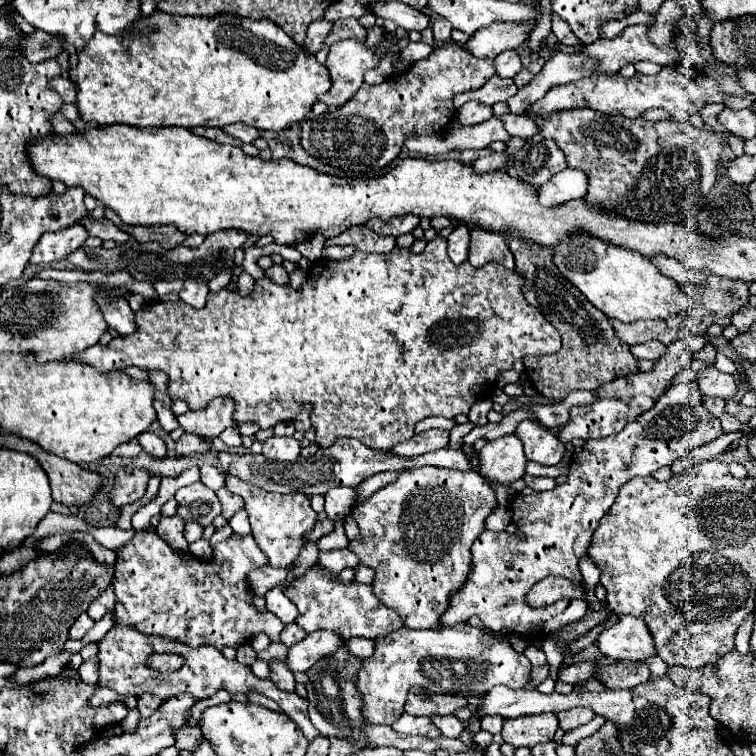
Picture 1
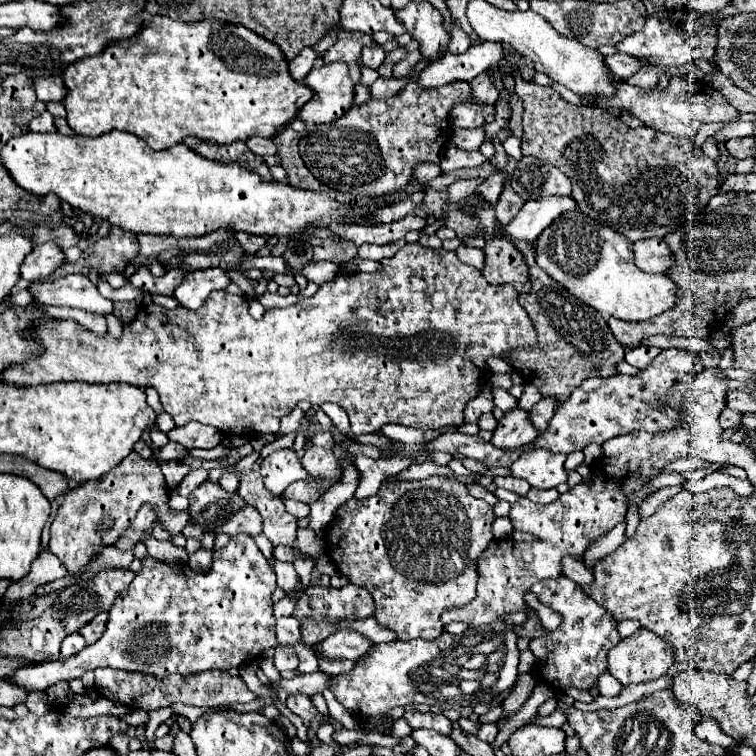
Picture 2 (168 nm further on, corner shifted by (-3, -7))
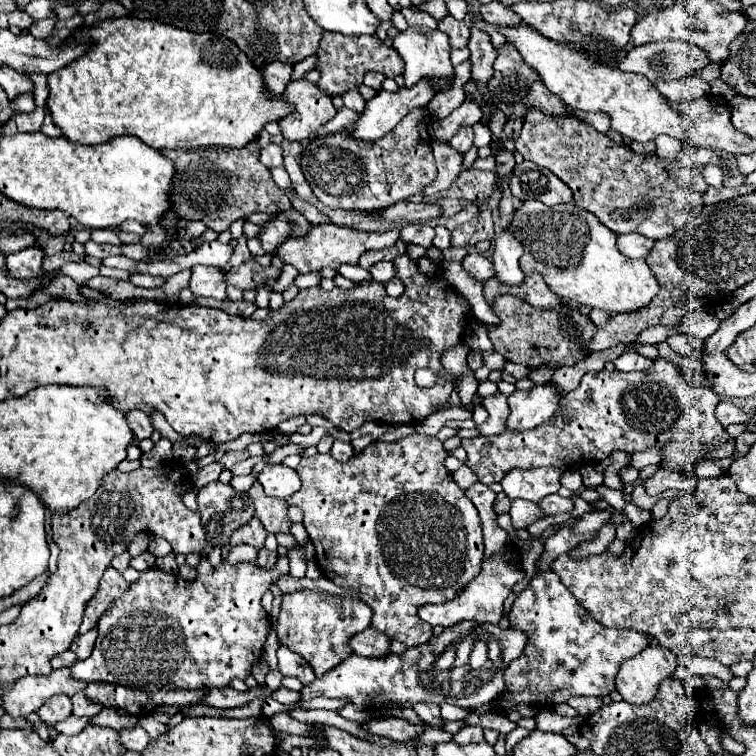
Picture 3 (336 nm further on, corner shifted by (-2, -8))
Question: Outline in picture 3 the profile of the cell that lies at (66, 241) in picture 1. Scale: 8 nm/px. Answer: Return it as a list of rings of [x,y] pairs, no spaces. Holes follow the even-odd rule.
[[[29,246],[15,254],[7,254],[5,266],[7,266],[7,274],[15,278],[31,280],[41,274],[41,262],[43,262],[43,250],[37,246]]]

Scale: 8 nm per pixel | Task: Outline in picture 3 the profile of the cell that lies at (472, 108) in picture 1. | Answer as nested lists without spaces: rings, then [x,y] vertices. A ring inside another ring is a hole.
[[[433,142],[431,148],[433,148],[435,164],[437,164],[437,178],[423,190],[427,198],[447,190],[457,180],[461,172],[461,160],[463,160],[463,156],[455,154],[455,150],[451,150],[451,146],[445,142]]]

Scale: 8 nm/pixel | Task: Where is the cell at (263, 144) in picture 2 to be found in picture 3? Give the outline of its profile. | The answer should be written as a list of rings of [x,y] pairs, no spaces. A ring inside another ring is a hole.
[[[267,144],[267,146],[261,150],[261,162],[263,162],[263,166],[267,166],[267,168],[281,166],[281,164],[283,164],[281,148],[279,148],[277,144]]]

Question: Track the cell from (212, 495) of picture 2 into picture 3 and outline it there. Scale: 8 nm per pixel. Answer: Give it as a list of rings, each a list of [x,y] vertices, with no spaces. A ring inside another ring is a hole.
[[[211,482],[197,494],[199,512],[207,542],[225,546],[235,530],[245,526],[255,516],[255,506],[247,492],[237,492],[229,484]]]

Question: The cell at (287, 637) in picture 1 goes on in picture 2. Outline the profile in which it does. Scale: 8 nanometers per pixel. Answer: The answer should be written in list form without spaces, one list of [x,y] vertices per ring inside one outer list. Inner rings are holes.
[[[278,645],[276,647],[276,655],[274,655],[274,665],[278,671],[286,671],[286,669],[298,669],[298,655],[294,653],[294,649],[290,645]]]

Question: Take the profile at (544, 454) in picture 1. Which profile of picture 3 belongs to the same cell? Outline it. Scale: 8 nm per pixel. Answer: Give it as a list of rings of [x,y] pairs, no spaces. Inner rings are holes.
[[[553,466],[549,468],[531,468],[531,470],[511,470],[507,478],[503,478],[503,494],[509,500],[523,498],[531,502],[539,502],[541,498],[555,494],[561,484],[559,484],[561,470],[555,470]]]

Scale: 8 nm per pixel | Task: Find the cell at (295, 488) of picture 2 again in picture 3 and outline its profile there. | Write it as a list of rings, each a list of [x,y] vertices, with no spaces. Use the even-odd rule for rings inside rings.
[[[411,434],[407,438],[401,438],[397,442],[373,442],[369,444],[363,452],[355,454],[349,462],[337,462],[331,454],[315,454],[315,456],[303,456],[299,466],[295,468],[295,472],[301,478],[301,490],[297,490],[291,498],[287,498],[289,504],[299,506],[305,512],[305,528],[309,532],[309,538],[315,546],[315,560],[319,564],[319,568],[323,570],[323,574],[335,582],[337,586],[343,588],[353,588],[361,594],[361,600],[371,606],[373,610],[373,622],[371,626],[375,630],[385,632],[389,638],[403,642],[407,648],[417,646],[417,644],[425,644],[433,632],[429,624],[423,624],[417,616],[417,608],[423,604],[443,604],[447,600],[453,600],[455,596],[459,596],[459,592],[471,582],[471,578],[475,578],[475,574],[479,574],[481,570],[481,562],[483,562],[483,530],[481,530],[481,520],[479,520],[479,512],[473,506],[473,502],[465,496],[465,492],[455,484],[451,472],[443,466],[443,460],[447,458],[447,452],[443,448],[443,442],[439,442],[435,436],[425,436],[425,434]]]

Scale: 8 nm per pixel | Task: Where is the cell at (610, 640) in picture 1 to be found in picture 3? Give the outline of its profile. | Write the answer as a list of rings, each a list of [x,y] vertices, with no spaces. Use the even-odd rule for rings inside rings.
[[[647,646],[643,654],[621,664],[615,680],[617,692],[625,702],[649,704],[657,696],[659,684],[673,676],[675,666],[675,654],[663,650],[663,646]]]

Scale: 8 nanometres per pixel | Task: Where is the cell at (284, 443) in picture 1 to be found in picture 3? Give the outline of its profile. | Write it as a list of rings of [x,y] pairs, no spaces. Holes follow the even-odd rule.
[[[283,464],[265,466],[263,472],[257,476],[257,480],[261,482],[265,494],[273,496],[273,498],[287,498],[287,496],[295,494],[301,486],[295,470],[283,466]]]

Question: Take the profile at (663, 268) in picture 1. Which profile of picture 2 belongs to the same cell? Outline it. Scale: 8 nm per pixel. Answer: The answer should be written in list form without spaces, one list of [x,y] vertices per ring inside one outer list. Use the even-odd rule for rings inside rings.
[[[648,239],[634,243],[634,263],[646,273],[662,273],[674,267],[674,255],[662,239]]]

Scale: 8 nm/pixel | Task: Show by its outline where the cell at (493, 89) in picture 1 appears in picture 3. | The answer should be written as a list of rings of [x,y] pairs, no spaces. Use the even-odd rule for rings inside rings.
[[[467,126],[467,130],[459,130],[459,134],[449,142],[453,150],[457,150],[459,154],[465,154],[471,146],[473,146],[473,128]]]

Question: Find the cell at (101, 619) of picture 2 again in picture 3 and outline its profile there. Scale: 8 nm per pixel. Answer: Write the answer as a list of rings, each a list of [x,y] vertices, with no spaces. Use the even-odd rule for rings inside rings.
[[[89,630],[87,634],[81,634],[79,638],[75,638],[75,642],[71,644],[71,650],[75,652],[75,656],[77,656],[79,660],[85,660],[85,658],[91,656],[95,638],[97,638],[97,630]]]

